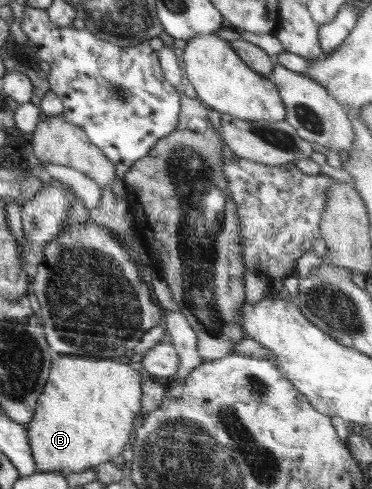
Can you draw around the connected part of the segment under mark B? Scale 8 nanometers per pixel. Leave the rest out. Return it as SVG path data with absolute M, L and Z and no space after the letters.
M87 356L54 357L33 418L25 425L36 468L41 472L82 472L98 464L111 462L121 454L123 446L133 440L133 419L144 414L141 408L141 387L145 377L147 375L129 367L127 361L118 358L95 360Z

